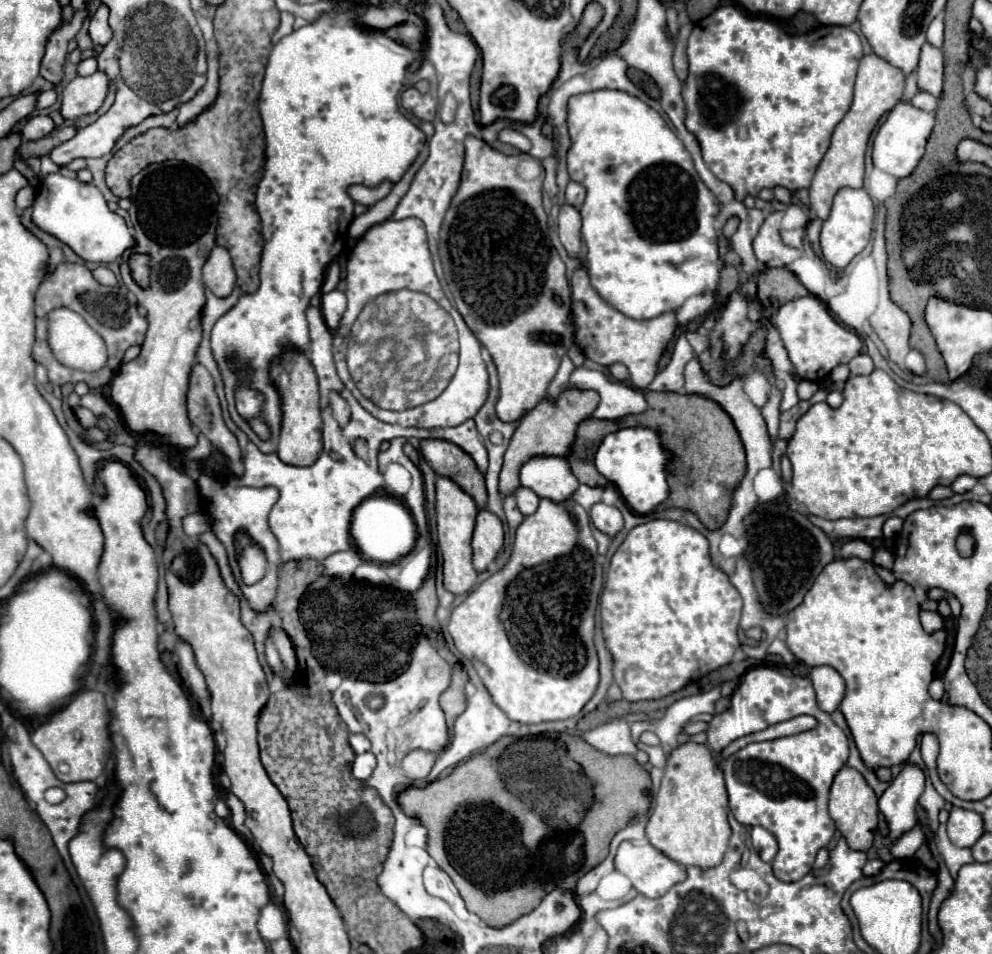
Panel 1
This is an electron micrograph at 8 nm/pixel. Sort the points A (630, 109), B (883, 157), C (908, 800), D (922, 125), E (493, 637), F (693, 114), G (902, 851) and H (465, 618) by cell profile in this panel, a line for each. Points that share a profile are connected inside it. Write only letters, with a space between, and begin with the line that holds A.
A
B D
C
E H
F
G

